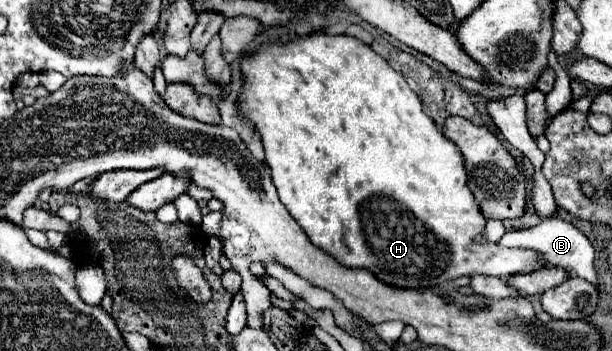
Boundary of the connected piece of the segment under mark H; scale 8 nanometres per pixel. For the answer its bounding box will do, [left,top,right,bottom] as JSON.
[239,33,539,289]

